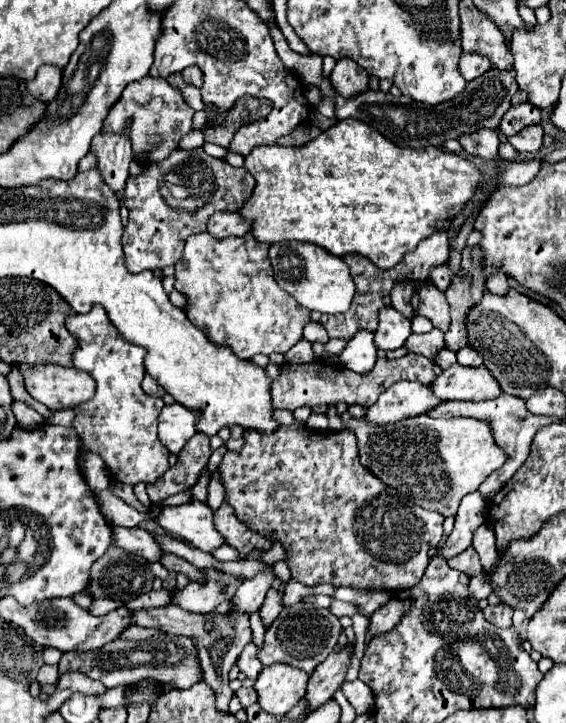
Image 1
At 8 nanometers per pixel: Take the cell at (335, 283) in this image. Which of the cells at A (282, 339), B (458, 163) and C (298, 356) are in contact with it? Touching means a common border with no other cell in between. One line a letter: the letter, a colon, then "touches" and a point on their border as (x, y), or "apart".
A: touches (280, 286)
B: touches (310, 243)
C: apart

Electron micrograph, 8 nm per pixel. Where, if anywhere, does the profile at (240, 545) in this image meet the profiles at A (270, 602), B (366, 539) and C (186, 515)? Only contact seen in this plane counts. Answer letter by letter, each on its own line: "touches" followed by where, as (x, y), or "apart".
A: apart
B: touches (245, 523)
C: touches (216, 528)

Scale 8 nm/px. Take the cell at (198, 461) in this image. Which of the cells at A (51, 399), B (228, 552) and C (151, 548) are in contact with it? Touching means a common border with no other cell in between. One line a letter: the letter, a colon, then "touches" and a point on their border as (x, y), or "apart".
A: apart
B: apart
C: apart

